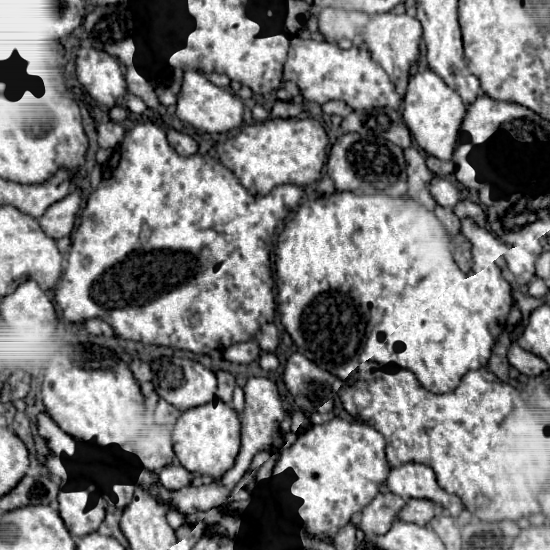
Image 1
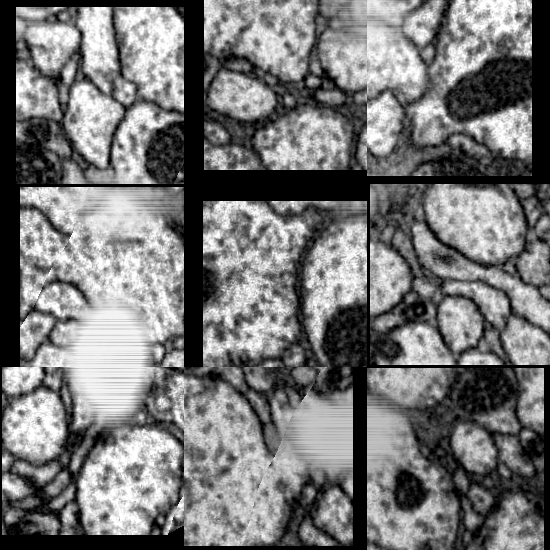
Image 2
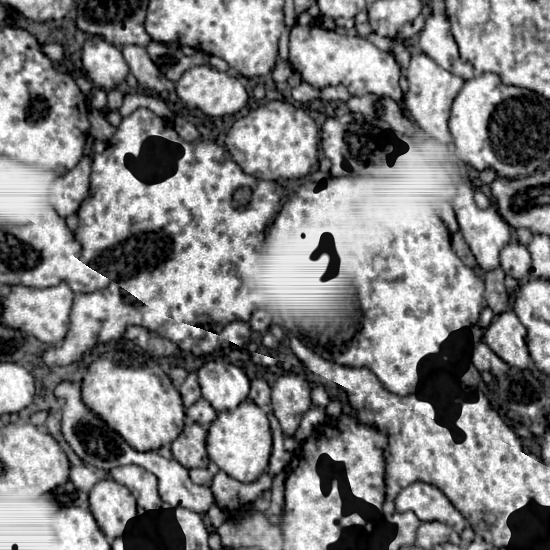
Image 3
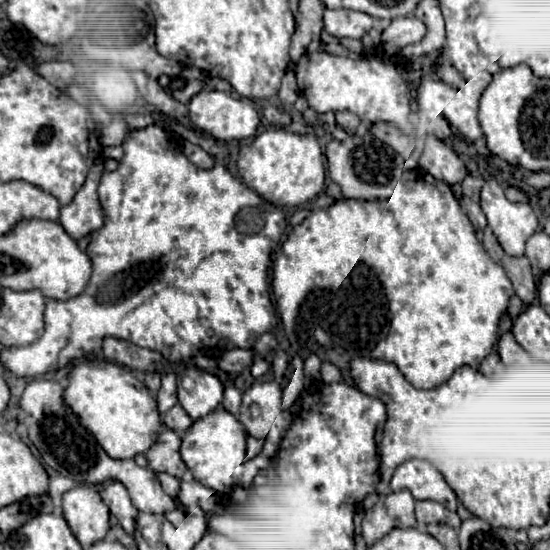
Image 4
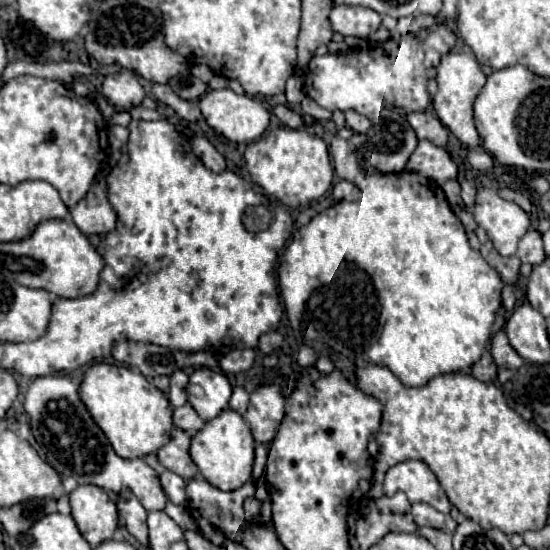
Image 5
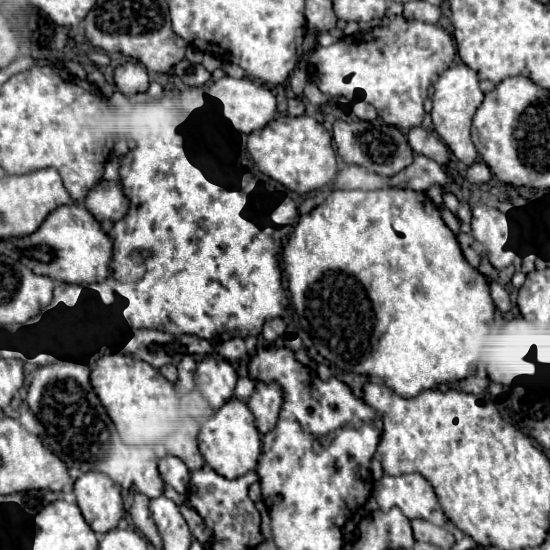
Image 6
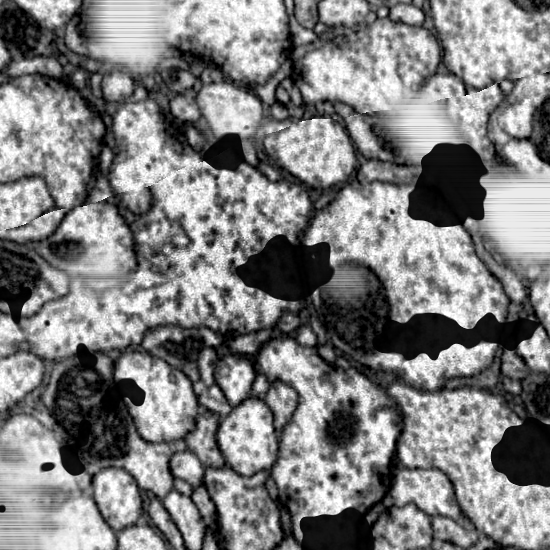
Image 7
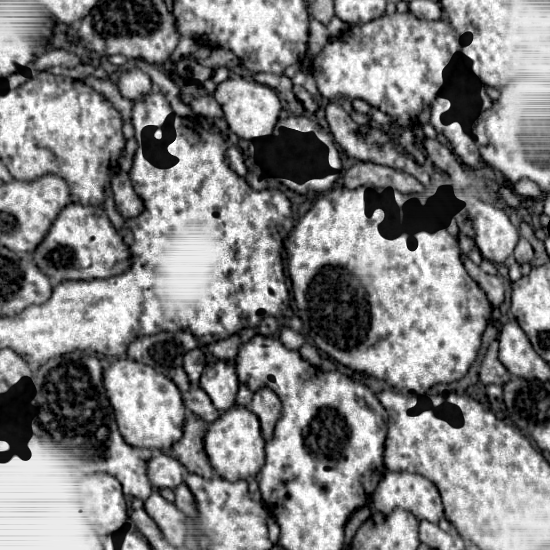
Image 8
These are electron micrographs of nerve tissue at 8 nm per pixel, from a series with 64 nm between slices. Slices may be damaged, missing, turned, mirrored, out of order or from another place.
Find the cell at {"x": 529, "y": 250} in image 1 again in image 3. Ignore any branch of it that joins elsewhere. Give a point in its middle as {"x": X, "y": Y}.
{"x": 487, "y": 233}

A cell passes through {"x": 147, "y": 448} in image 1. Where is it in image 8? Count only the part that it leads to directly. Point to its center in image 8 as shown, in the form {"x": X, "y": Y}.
{"x": 190, "y": 451}

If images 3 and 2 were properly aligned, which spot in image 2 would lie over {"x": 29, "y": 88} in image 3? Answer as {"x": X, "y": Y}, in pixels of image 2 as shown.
{"x": 402, "y": 475}

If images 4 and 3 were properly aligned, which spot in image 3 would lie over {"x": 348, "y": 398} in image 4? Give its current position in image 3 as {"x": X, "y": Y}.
{"x": 354, "y": 421}

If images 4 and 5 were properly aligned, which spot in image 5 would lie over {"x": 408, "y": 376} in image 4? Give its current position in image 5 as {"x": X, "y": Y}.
{"x": 401, "y": 377}

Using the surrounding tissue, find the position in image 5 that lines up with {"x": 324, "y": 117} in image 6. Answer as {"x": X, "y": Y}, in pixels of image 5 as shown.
{"x": 320, "y": 130}

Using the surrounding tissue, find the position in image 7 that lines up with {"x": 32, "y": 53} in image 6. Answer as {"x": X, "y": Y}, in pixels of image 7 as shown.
{"x": 16, "y": 58}

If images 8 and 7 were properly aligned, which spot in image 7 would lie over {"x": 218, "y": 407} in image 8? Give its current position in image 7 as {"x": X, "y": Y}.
{"x": 234, "y": 402}

